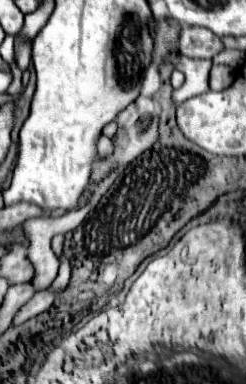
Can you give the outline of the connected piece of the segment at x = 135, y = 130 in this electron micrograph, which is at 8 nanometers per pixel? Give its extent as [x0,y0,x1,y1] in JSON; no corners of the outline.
[90,96,158,186]

